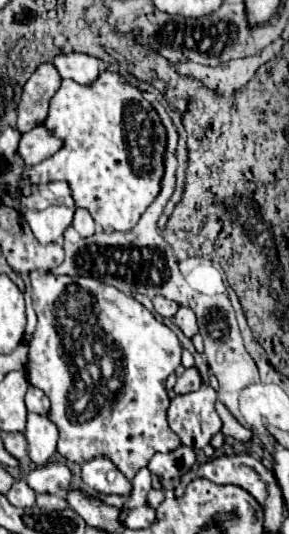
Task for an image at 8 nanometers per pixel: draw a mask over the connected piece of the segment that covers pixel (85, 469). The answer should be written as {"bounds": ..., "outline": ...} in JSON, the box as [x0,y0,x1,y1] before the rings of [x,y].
{"bounds":[81,459,131,497],"outline":[[[93,459],[83,463],[81,477],[87,487],[99,491],[99,493],[115,493],[121,497],[127,497],[131,493],[131,483],[125,479],[125,475],[109,461],[109,459]]]}

